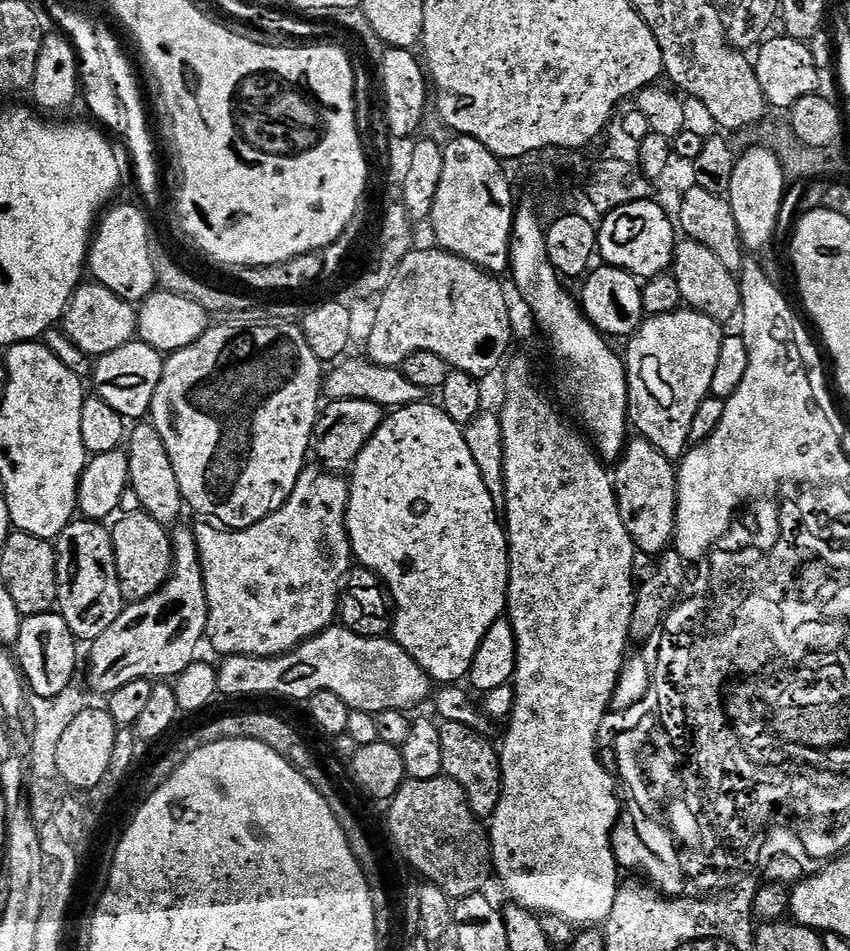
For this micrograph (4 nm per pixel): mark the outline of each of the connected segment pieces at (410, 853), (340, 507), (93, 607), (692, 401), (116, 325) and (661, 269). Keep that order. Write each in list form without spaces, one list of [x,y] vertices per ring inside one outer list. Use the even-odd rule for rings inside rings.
[[[446,775],[429,780],[405,779],[398,794],[387,805],[388,832],[396,843],[396,848],[408,859],[408,864],[416,872],[421,872],[423,879],[429,884],[440,887],[453,901],[467,896],[475,896],[485,891],[488,879],[493,879],[492,841],[487,827],[482,825],[481,817],[472,813],[470,802],[466,798],[466,790],[458,786]]]
[[[305,466],[290,498],[278,511],[272,512],[262,522],[258,522],[249,528],[237,528],[225,530],[212,522],[200,522],[204,524],[195,525],[196,545],[200,551],[200,565],[204,571],[204,585],[206,586],[206,602],[208,603],[208,631],[206,633],[207,643],[212,643],[212,648],[220,652],[221,657],[226,656],[286,656],[294,651],[300,644],[310,640],[333,627],[338,616],[338,609],[342,599],[342,589],[349,579],[348,571],[354,565],[352,554],[352,543],[348,537],[348,494],[350,484],[343,475],[329,472],[323,466]]]
[[[73,519],[71,524],[62,530],[62,534],[56,537],[54,547],[56,550],[56,602],[58,611],[66,626],[70,626],[73,636],[80,642],[97,640],[118,618],[123,614],[126,601],[122,594],[122,586],[118,578],[118,566],[116,565],[116,551],[112,545],[112,533],[101,521]]]
[[[681,310],[649,316],[640,325],[637,332],[632,333],[626,352],[628,370],[628,418],[641,437],[649,440],[666,458],[673,462],[684,459],[690,447],[690,426],[694,416],[698,414],[698,406],[709,396],[714,382],[714,366],[718,366],[718,350],[722,350],[726,332],[722,330],[721,321],[710,318],[701,312]]]
[[[95,282],[81,283],[77,288],[68,309],[64,311],[62,330],[86,355],[99,358],[118,350],[118,346],[126,346],[137,339],[136,317],[137,309],[128,301],[118,298],[106,286]]]
[[[653,199],[632,202],[606,214],[597,231],[597,249],[609,267],[624,269],[640,280],[667,273],[675,261],[678,232],[667,212]]]

